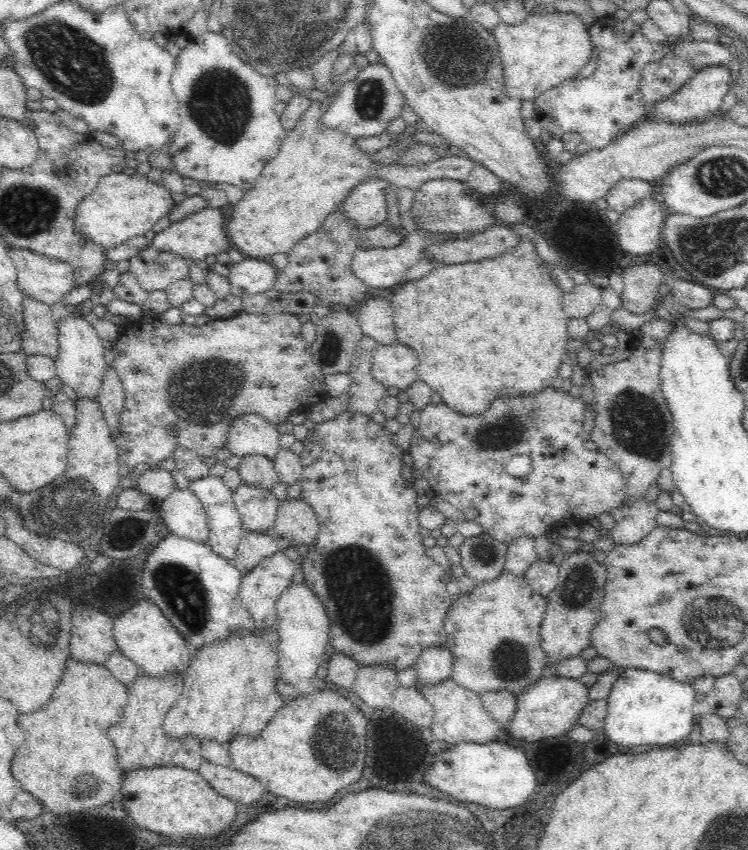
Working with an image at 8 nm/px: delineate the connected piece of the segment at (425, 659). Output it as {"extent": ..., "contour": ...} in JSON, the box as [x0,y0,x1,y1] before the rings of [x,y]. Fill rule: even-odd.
{"extent":[415,645,454,685],"contour":[[[434,645],[424,648],[415,662],[418,681],[433,685],[452,675],[454,657],[448,646]]]}

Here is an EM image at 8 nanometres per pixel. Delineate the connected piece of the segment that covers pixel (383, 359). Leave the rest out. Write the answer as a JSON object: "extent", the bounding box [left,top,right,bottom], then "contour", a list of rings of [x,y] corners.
{"extent":[371,341,419,390],"contour":[[[400,341],[378,345],[373,352],[371,375],[386,388],[406,390],[419,379],[419,360],[416,351]]]}

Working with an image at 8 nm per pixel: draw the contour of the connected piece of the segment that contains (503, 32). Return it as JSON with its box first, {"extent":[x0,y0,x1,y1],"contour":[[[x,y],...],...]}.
{"extent":[492,7,593,100],"contour":[[[548,7],[530,9],[529,15],[517,25],[500,23],[492,29],[492,35],[498,44],[504,67],[504,91],[514,99],[534,100],[544,91],[558,86],[576,75],[592,58],[593,43],[588,32],[589,26],[584,24],[582,16],[573,12],[562,13]]]}

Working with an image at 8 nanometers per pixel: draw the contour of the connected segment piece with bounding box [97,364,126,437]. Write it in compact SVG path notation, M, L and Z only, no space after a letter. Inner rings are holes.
M112 364L107 365L103 374L102 388L98 392L97 402L100 404L108 428L112 432L112 437L118 432L118 426L120 426L120 414L124 410L125 397L120 375L116 374L116 369Z

